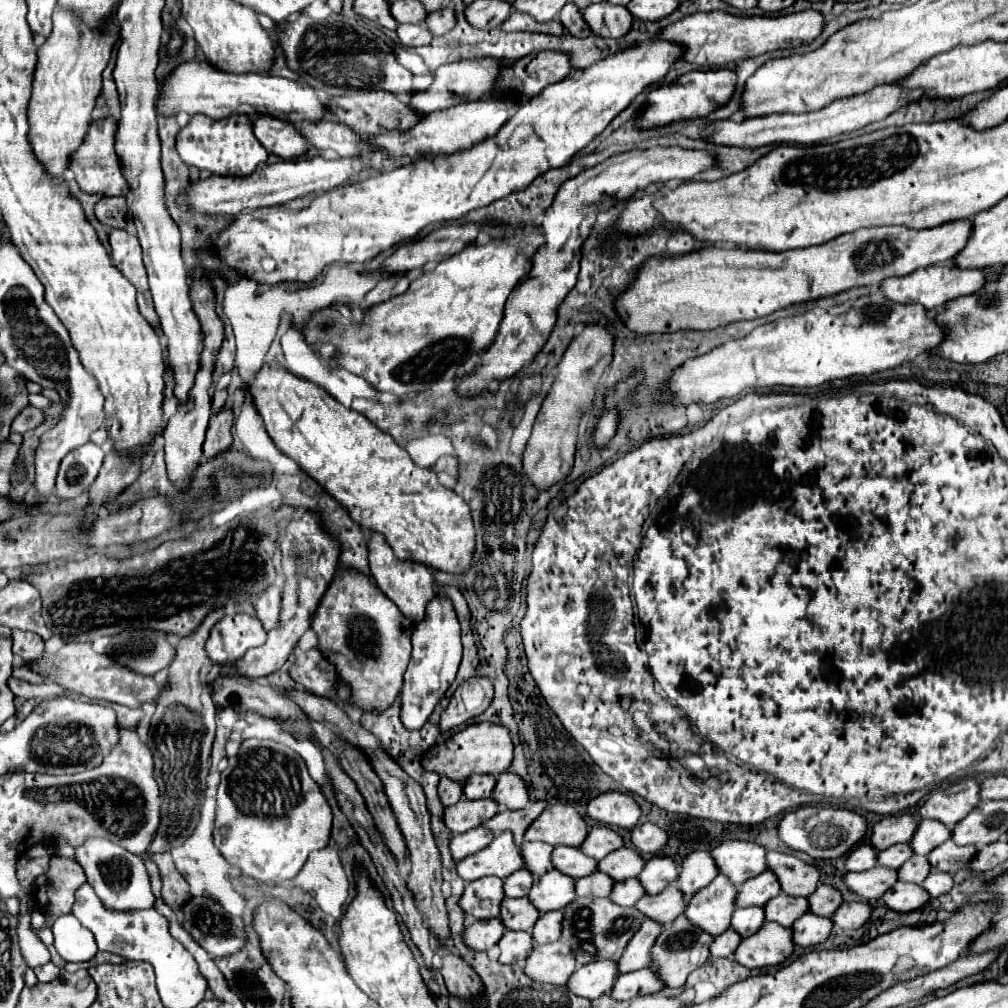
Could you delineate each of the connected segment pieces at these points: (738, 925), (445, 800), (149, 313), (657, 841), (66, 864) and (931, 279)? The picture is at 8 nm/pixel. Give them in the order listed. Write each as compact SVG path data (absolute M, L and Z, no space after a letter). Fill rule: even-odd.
M745 908L745 910L735 910L731 916L731 928L739 936L751 936L757 932L759 926L763 926L763 908Z
M445 776L439 780L439 798L443 806L451 806L457 804L463 796L463 788L461 784L455 784L453 780L447 780Z
M111 230L109 232L109 246L111 246L111 258L117 270L137 288L137 304L139 312L151 322L157 322L157 314L153 308L149 284L147 284L147 272L141 260L141 246L133 230Z
M645 822L645 824L637 824L631 830L631 842L635 846L635 850L639 850L641 854L653 854L659 852L665 844L667 844L667 832L663 832L659 826Z
M51 856L49 870L47 870L47 888L35 888L33 896L37 898L39 912L47 918L47 928L59 916L71 914L71 906L75 900L75 890L85 882L85 872L73 858ZM43 892L43 894L41 894Z
M945 262L945 264L915 270L913 274L907 274L907 276L887 278L887 280L881 282L881 292L891 302L921 304L927 310L931 310L935 306L941 306L943 302L949 302L949 300L955 300L959 296L967 296L971 292L977 292L981 288L981 284L985 284L987 280L993 278L993 270L995 268L985 268L983 272L979 272L979 270L959 270L959 268L953 268L949 262Z

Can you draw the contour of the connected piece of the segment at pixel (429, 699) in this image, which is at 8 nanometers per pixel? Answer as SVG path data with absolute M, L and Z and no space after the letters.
M435 596L427 602L425 618L417 622L413 634L413 656L405 672L405 684L401 692L401 722L407 730L419 730L427 718L437 708L439 700L445 696L455 680L461 662L461 628L447 596Z

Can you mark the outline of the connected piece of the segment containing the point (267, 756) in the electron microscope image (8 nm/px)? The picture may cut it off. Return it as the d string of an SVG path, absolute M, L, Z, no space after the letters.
M243 740L239 754L221 772L215 846L233 866L259 882L281 884L295 878L307 856L329 844L331 820L327 798L309 776L305 760L281 742Z

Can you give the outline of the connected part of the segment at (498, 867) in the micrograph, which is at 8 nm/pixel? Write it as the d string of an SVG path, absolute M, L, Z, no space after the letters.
M511 832L497 834L485 850L457 862L457 874L465 882L473 882L483 876L505 880L505 876L519 868L523 868L523 862L519 860L519 846L513 842Z

